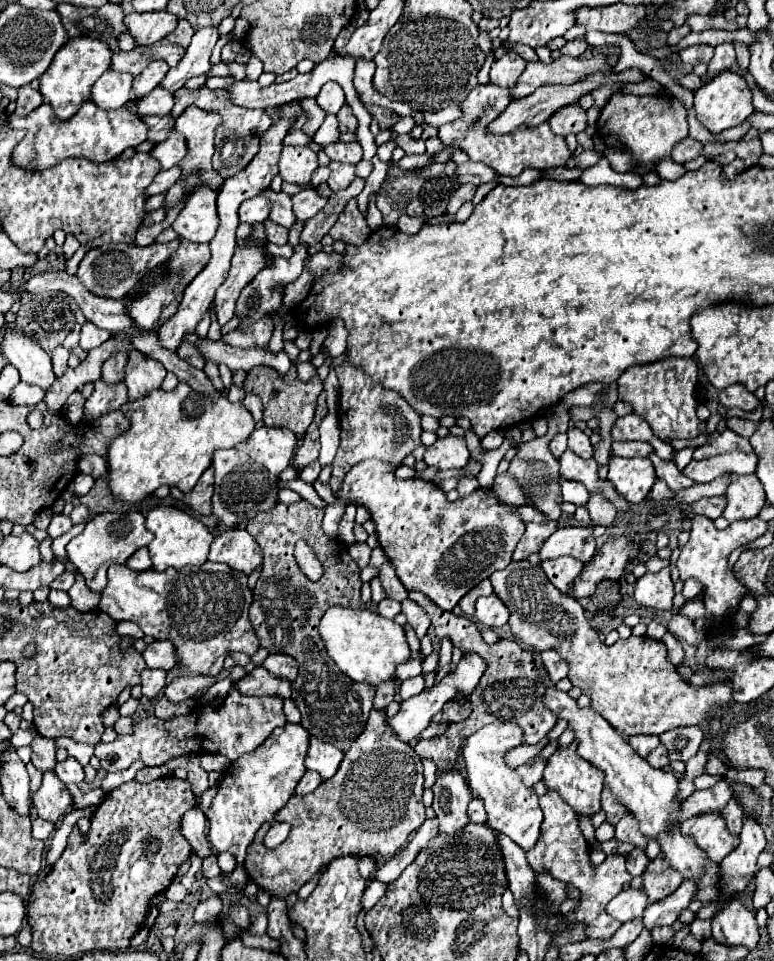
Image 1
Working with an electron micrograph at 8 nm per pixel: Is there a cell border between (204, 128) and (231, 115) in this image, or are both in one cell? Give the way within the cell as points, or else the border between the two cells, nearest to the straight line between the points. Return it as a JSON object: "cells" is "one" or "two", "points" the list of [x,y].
{"cells":"two","points":[[180,116],[188,107],[197,105],[207,112],[217,113],[222,118],[222,123],[215,130],[215,154]]}

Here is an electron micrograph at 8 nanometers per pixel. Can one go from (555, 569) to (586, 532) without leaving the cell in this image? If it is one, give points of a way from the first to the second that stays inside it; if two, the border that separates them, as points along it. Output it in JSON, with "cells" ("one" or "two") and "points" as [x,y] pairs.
{"cells":"two","points":[[541,562],[546,562],[550,559],[557,559],[558,557],[570,556],[574,557],[574,559],[578,559],[578,561],[581,561],[584,564]]}

